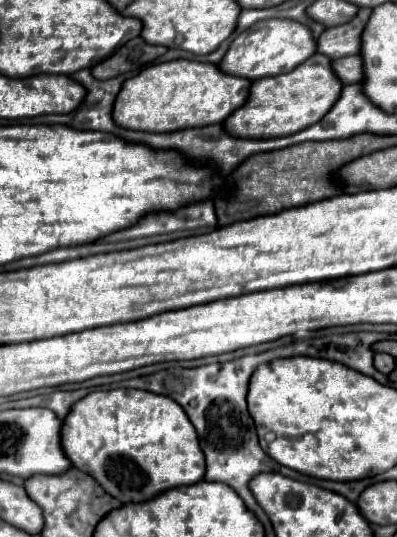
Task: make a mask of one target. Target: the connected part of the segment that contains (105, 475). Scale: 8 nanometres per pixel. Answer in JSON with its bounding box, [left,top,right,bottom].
[62,388,204,504]

